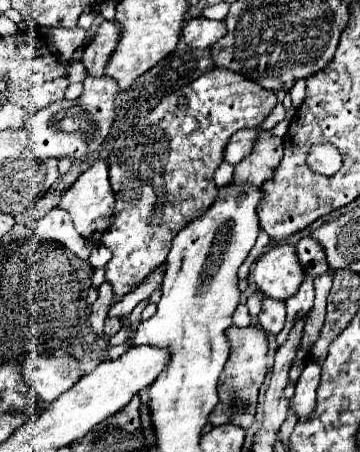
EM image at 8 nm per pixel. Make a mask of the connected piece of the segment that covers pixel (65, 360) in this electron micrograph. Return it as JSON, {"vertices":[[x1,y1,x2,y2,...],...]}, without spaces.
{"vertices":[[29,354,23,362,23,378,25,382,37,390,39,398,47,404,55,402,63,392,77,384,81,378,79,362,65,356,33,356]]}

